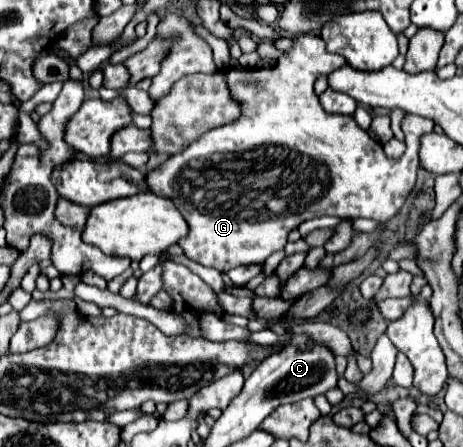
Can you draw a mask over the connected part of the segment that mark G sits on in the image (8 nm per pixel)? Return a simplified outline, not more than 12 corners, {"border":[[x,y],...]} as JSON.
{"border":[[316,33],[228,69],[238,121],[146,173],[186,257],[264,263],[322,215],[391,219],[434,123],[388,159],[314,81]]}

